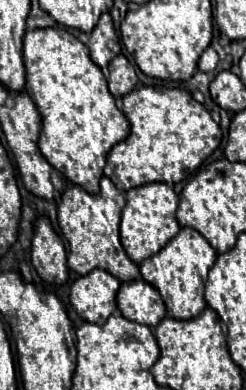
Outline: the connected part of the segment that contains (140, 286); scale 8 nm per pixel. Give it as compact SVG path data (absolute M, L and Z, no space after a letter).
M144 280L122 284L116 302L124 318L150 328L154 328L166 316L166 308L158 290Z

